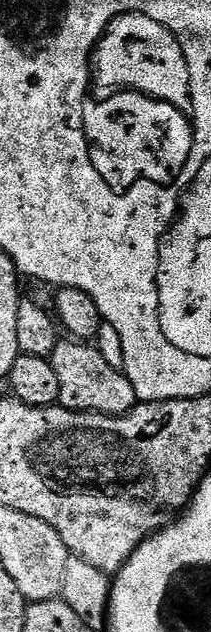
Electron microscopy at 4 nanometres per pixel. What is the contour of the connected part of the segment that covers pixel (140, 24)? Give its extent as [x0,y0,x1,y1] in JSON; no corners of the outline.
[99,17,187,107]

